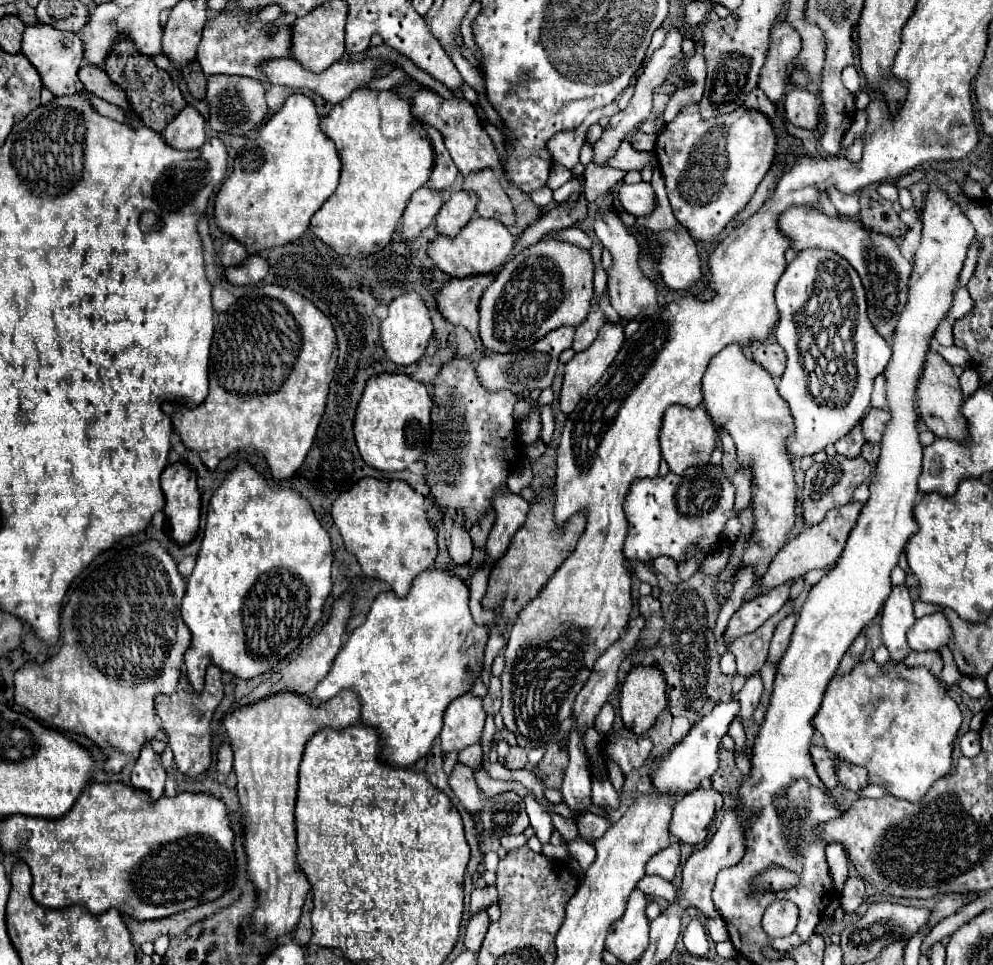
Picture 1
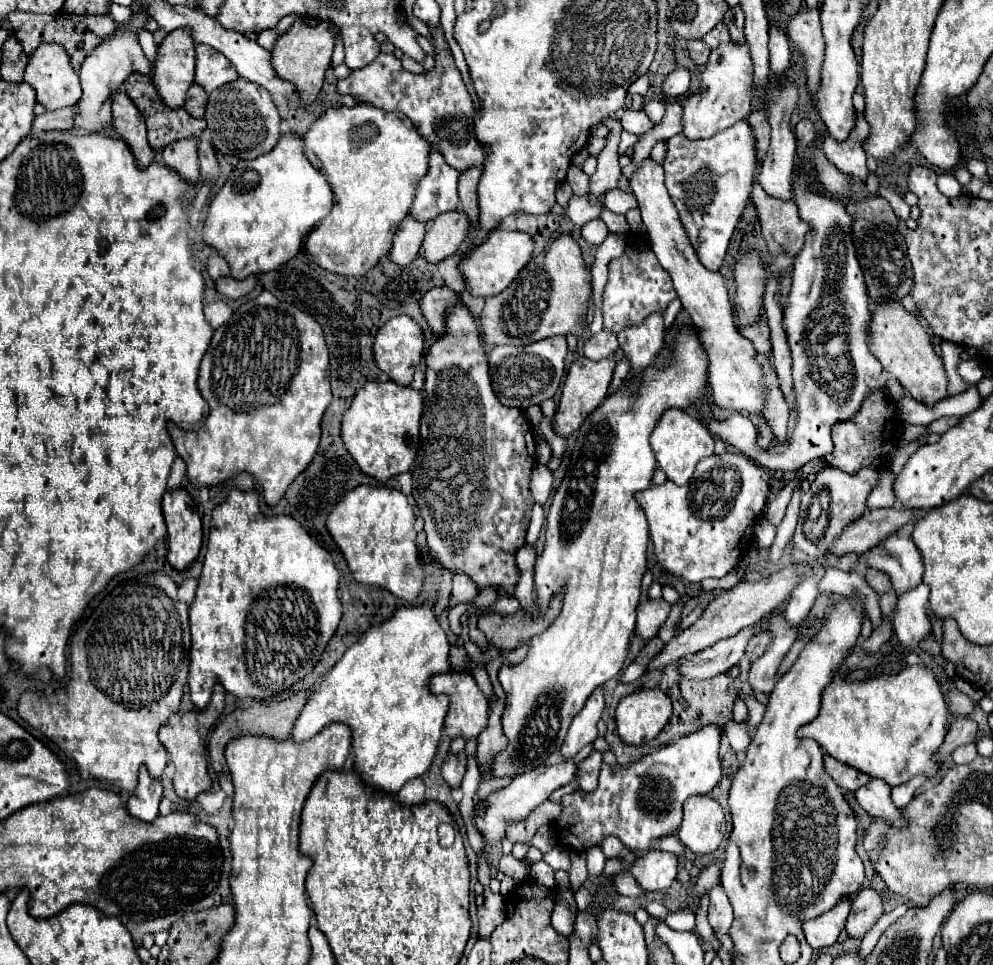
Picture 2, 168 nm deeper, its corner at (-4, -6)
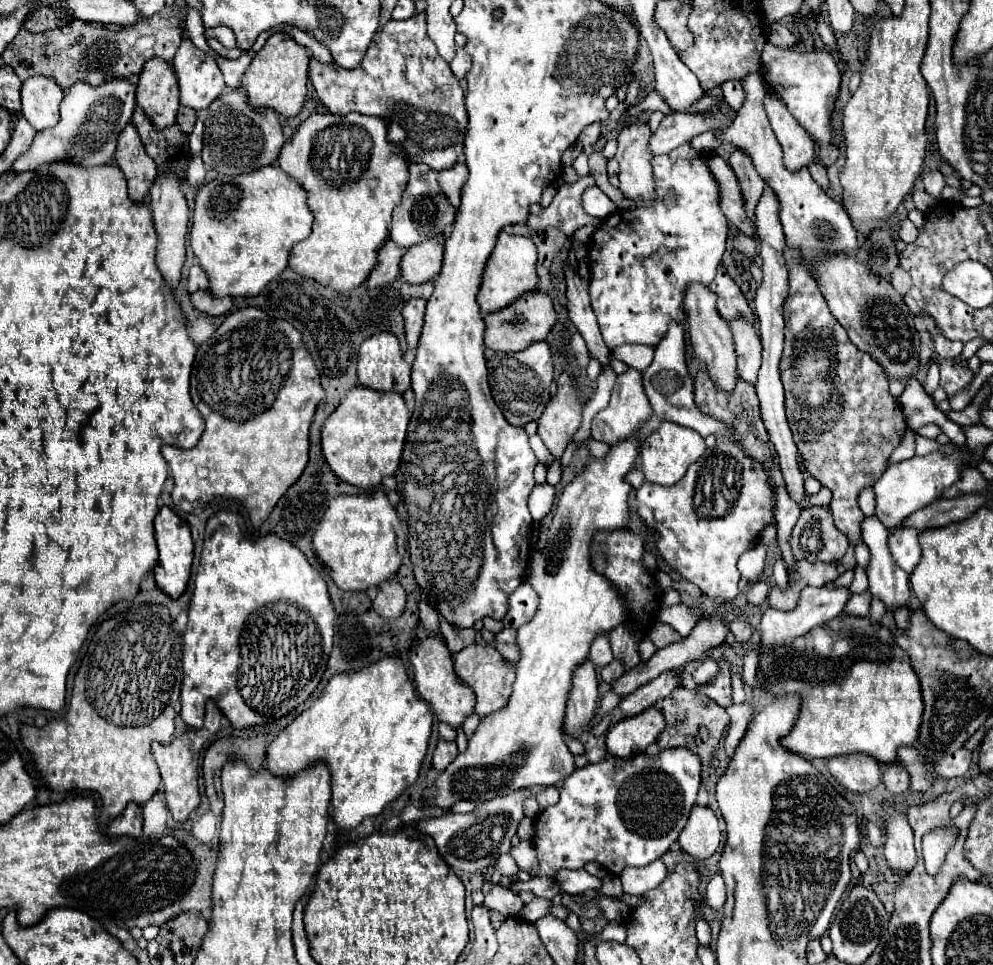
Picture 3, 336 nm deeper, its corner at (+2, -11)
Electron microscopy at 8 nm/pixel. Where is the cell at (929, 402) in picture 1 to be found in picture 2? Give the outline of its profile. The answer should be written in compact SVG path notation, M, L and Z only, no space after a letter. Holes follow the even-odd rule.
M891 301L891 303L879 303L873 307L873 317L869 325L869 345L873 355L883 363L883 367L907 389L907 393L927 405L933 407L941 399L949 397L947 395L947 373L943 359L935 353L931 337L925 333L921 323L909 315L901 303Z

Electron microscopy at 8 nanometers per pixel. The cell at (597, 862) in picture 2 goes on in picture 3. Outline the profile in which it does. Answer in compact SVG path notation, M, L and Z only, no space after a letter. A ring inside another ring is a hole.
M559 870L555 876L555 882L567 892L567 894L581 894L585 890L599 890L603 886L603 880L597 876L587 874L581 870Z

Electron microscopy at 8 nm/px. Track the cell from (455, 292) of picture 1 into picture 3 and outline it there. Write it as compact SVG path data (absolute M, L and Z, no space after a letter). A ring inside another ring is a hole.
M411 298L403 308L405 338L407 338L409 350L417 348L417 342L421 336L421 326L423 326L423 316L425 316L425 304L427 304L427 300L423 300L423 298Z

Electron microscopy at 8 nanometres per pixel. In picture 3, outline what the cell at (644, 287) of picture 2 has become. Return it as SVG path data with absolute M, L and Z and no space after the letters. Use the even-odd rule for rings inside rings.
M683 144L669 154L655 156L651 160L655 174L655 202L653 206L641 206L631 210L615 210L593 232L589 240L589 294L591 308L597 316L601 336L613 350L621 344L647 344L657 346L667 334L671 322L685 320L683 298L685 290L693 282L709 284L717 274L717 266L725 252L727 218L719 208L719 186L709 172L705 152L693 150Z

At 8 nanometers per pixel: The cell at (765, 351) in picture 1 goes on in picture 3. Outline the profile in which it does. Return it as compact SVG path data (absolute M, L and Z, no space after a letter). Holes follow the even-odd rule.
M723 264L717 270L715 280L709 284L709 290L717 294L717 312L721 314L721 318L733 320L737 316L745 316L749 322L755 322L755 316L753 316L745 296L741 294L739 286L729 278Z

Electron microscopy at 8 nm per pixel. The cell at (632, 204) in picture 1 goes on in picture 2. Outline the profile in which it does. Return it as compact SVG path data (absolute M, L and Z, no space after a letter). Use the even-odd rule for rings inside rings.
M611 189L605 199L603 199L603 205L613 211L613 213L621 213L625 215L629 209L637 209L637 199L633 197L633 193L625 193L621 189Z

